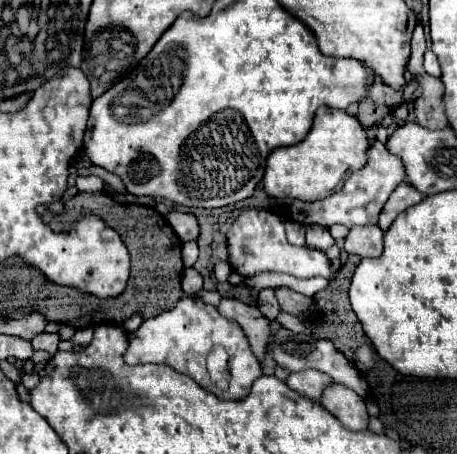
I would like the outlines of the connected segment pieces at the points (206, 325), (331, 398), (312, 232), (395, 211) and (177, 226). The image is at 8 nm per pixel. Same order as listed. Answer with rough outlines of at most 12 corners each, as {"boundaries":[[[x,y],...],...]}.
{"boundaries":[[[183,297],[129,333],[125,363],[169,365],[221,399],[205,361],[217,345],[249,359],[241,327],[213,305]],[[333,383],[321,405],[349,431],[367,431],[365,401]],[[321,225],[307,227],[307,247],[325,251],[333,241]],[[407,181],[391,193],[379,227],[387,231],[401,211],[417,205],[419,195]],[[171,211],[167,221],[183,241],[199,235],[195,215]]]}

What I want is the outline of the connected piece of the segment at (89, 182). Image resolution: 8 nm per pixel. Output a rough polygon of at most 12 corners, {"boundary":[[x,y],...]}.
{"boundary":[[95,175],[77,177],[77,189],[95,193],[107,191],[103,179]]}

